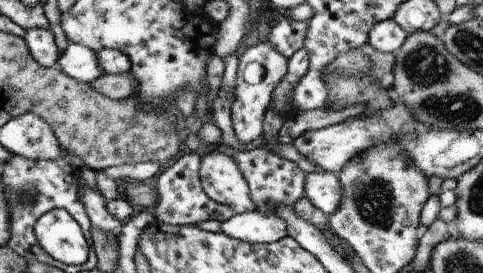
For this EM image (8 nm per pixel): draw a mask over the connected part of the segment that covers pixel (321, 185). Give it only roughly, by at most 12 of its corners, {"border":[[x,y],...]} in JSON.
{"border":[[332,171],[304,178],[304,196],[326,216],[338,209],[342,188]]}

